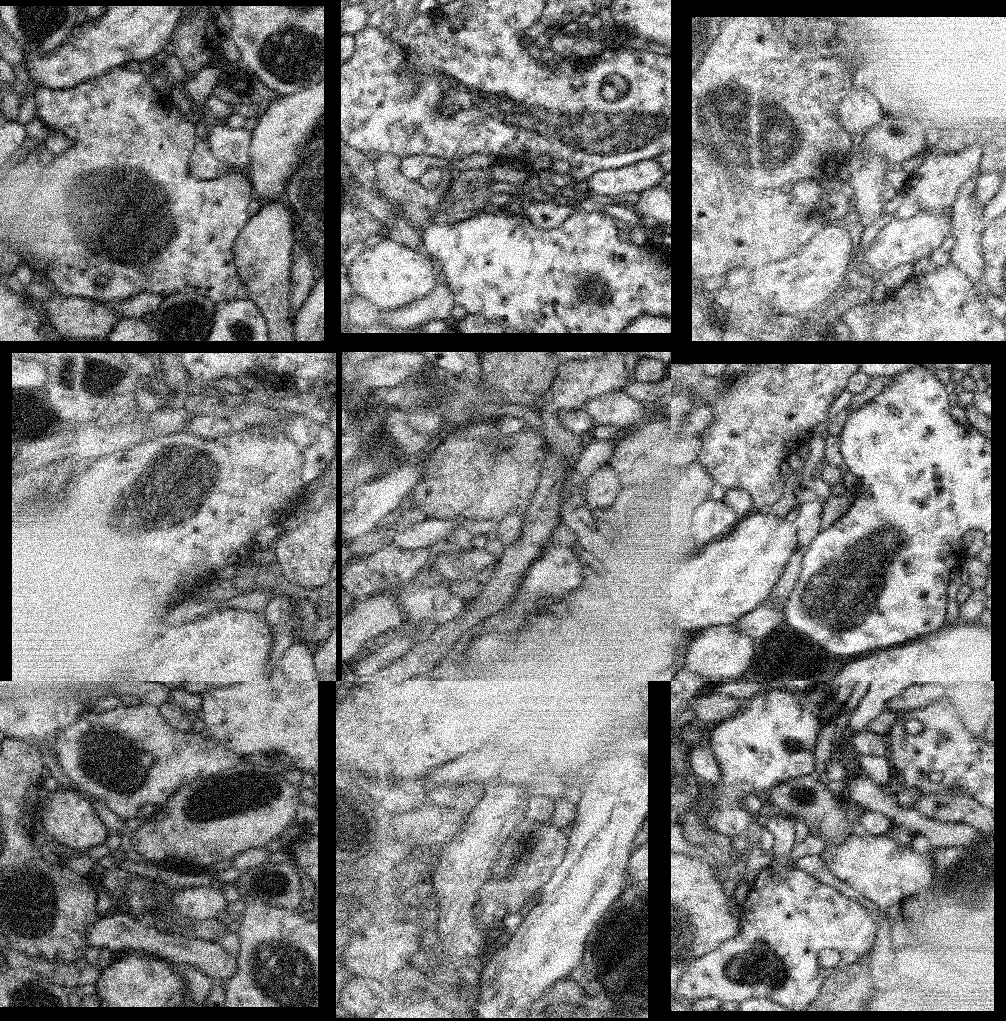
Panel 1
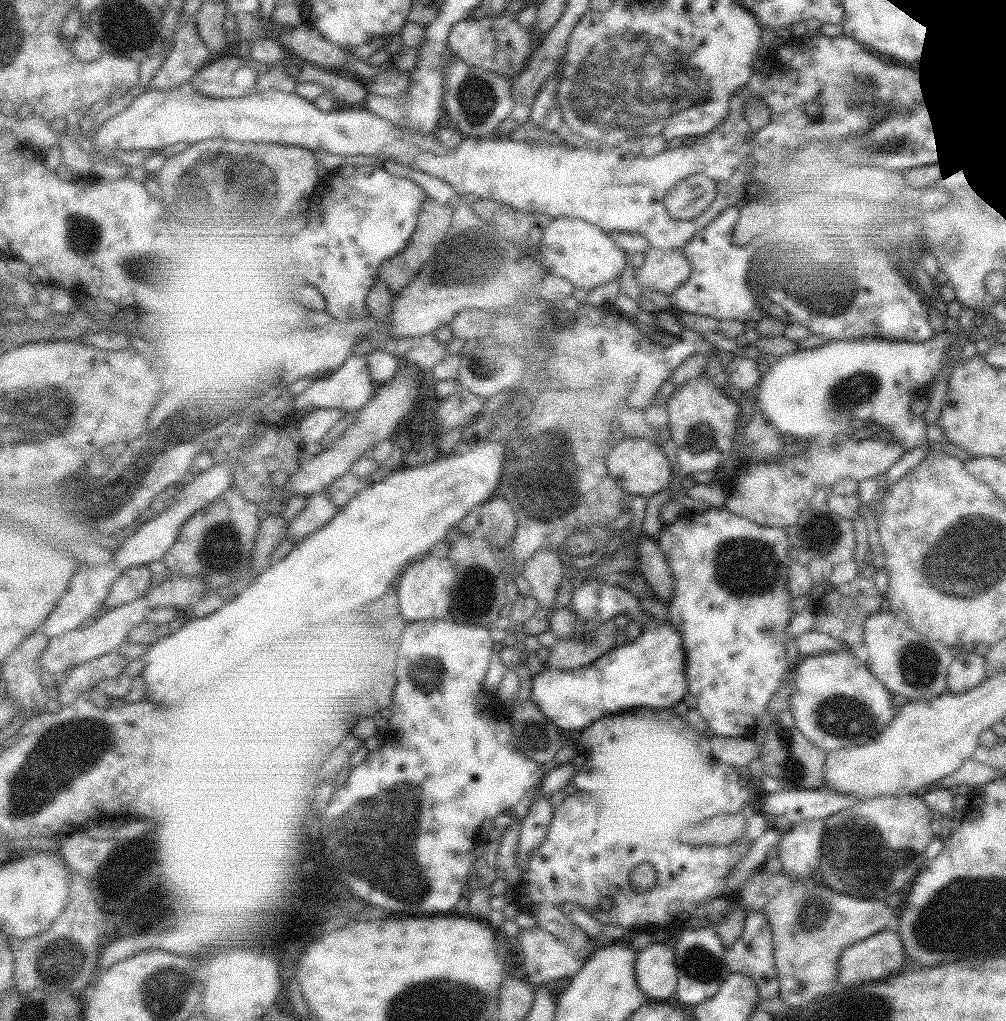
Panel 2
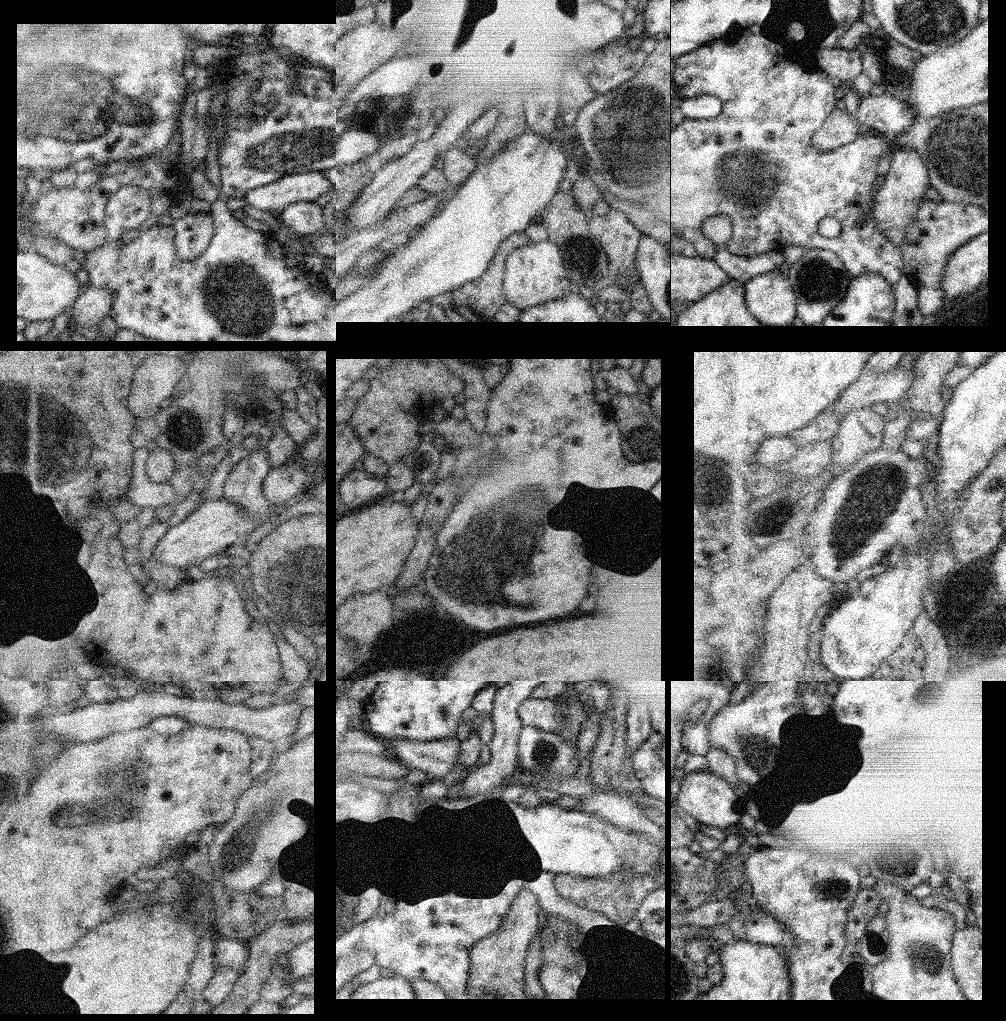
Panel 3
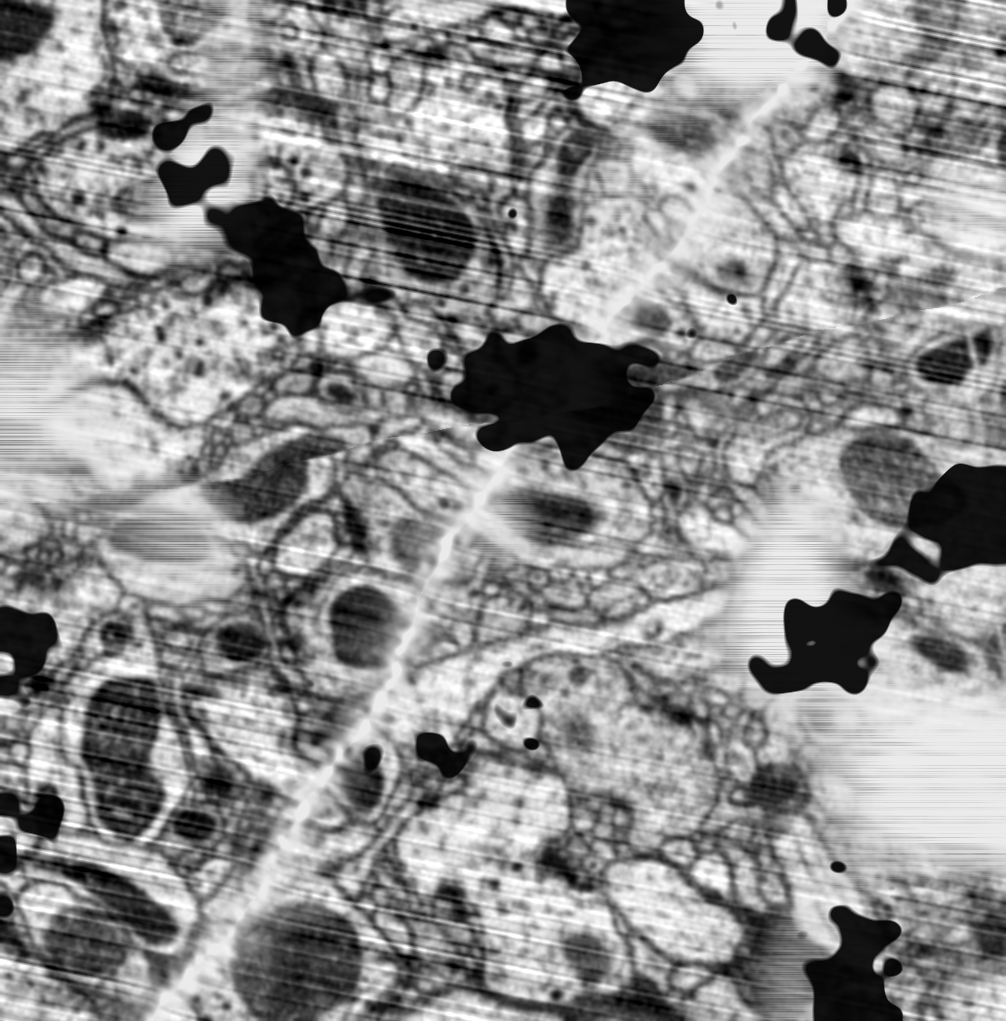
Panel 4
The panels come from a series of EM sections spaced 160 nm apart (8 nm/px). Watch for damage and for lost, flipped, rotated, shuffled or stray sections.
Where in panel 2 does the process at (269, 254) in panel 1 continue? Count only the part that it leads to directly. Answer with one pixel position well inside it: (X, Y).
(799, 850)

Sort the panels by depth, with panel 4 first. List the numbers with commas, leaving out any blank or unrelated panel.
4, 1, 3, 2

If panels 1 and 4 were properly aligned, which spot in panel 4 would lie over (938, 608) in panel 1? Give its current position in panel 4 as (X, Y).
(490, 978)

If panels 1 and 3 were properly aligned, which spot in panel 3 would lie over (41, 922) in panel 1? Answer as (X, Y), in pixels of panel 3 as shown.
(678, 898)

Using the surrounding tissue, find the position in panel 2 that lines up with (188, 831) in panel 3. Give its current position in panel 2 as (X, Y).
(91, 449)

